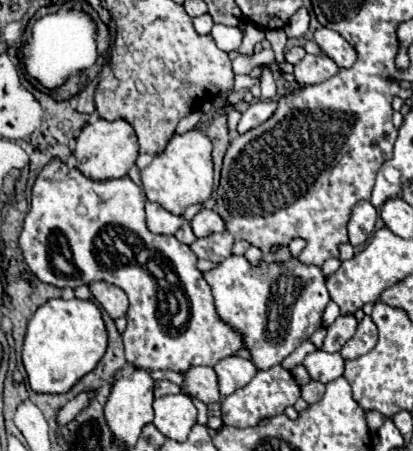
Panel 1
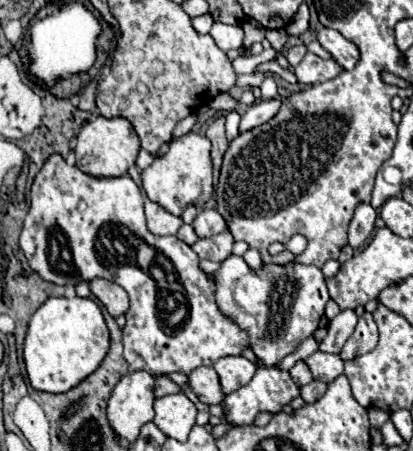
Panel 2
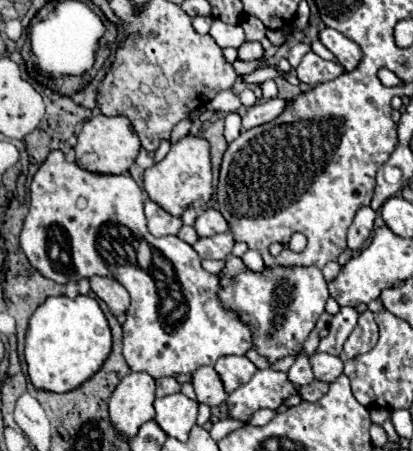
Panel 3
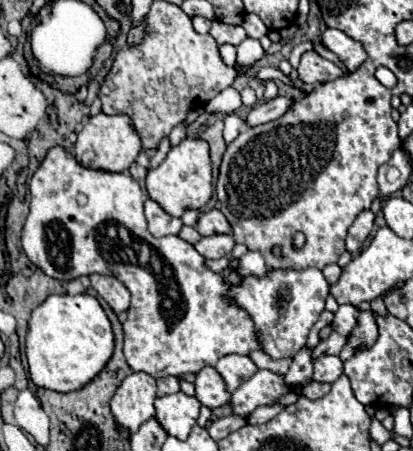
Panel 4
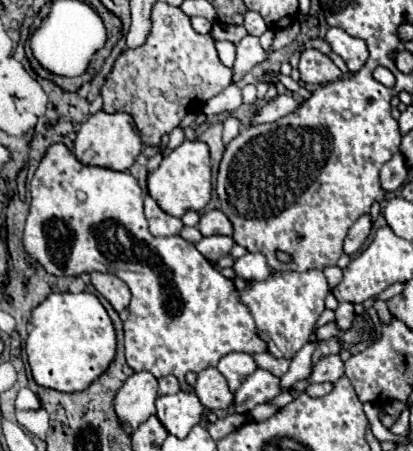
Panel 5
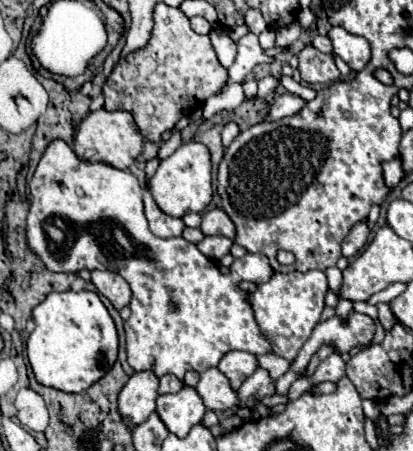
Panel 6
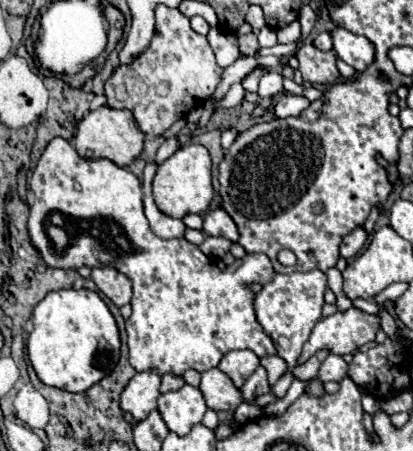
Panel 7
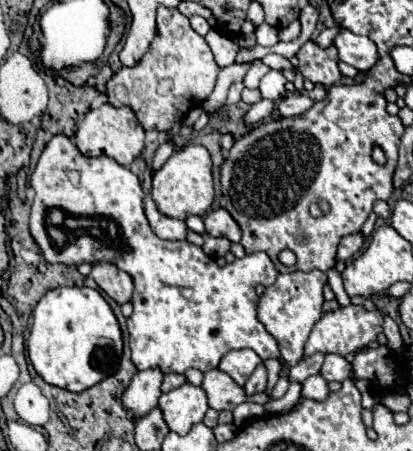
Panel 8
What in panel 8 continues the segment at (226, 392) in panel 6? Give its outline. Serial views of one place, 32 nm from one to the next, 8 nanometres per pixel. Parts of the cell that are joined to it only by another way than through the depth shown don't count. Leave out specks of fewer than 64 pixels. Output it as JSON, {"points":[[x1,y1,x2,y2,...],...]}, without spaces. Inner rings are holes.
{"points":[[214,368,210,372,204,374,204,382,202,388,208,394,208,404,214,410,234,410,238,404,242,402,258,402,258,404,266,404,270,398,266,394,256,394,256,396,248,396,244,392,242,386,238,386,228,374,224,374,222,370]]}

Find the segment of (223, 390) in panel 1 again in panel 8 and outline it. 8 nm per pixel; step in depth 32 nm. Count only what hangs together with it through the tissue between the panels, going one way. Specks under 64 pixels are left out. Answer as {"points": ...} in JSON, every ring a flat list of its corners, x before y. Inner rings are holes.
{"points":[[244,348,244,350,232,350,232,352,228,352,228,354,220,360,218,368,220,368,222,372,226,372,228,376,232,376,232,378,236,380,236,384,244,386,246,380,250,378,250,374,254,372,254,368,256,368,260,362,262,362,262,360,260,360,260,356,258,356,254,350]]}

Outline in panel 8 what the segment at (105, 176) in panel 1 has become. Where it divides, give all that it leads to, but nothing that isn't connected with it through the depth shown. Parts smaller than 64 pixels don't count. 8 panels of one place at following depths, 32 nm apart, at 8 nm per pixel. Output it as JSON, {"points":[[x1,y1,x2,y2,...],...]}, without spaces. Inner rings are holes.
{"points":[[102,104,100,108,88,110,88,114,82,118,82,122,78,124,74,142,84,156,106,154,106,156,114,158,118,164,128,166,134,158,140,156,140,152,144,148,144,128,138,122,132,108,128,108,128,106,116,108,112,104],[130,122,132,122,132,126,130,126]]}

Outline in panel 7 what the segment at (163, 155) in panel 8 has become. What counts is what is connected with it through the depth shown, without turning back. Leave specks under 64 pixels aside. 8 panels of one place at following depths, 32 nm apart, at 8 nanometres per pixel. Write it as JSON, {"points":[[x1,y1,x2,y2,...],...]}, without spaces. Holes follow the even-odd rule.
{"points":[[168,138,168,140,158,148,156,158,154,158,154,164,160,166,160,164,162,164,166,158,170,158,176,150,178,150,178,140,176,140,176,138]]}

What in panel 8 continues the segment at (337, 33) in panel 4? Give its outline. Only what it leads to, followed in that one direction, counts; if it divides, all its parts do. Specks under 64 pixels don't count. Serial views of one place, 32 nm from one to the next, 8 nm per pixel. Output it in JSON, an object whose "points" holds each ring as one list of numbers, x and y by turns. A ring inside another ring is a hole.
{"points":[[344,30,334,40,340,60,358,68,360,72,368,72,378,62,378,48,368,36,352,34,350,30]]}

